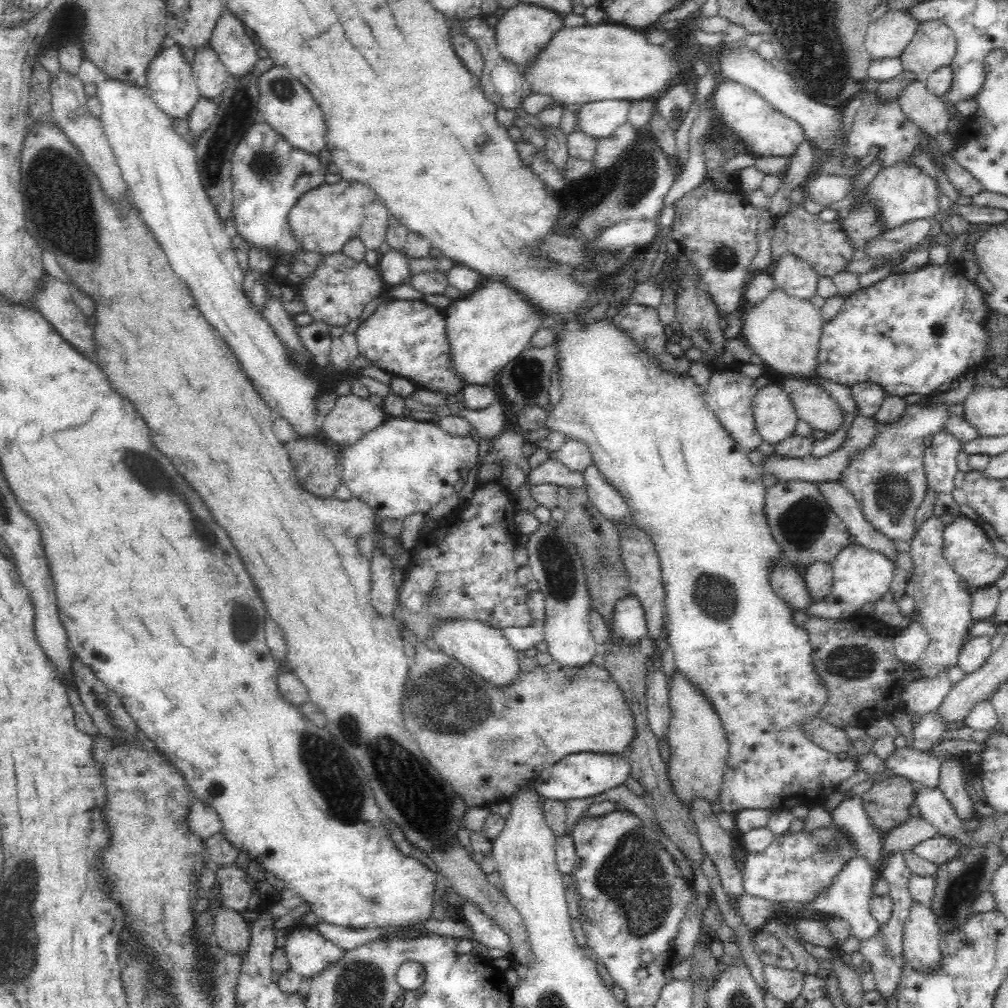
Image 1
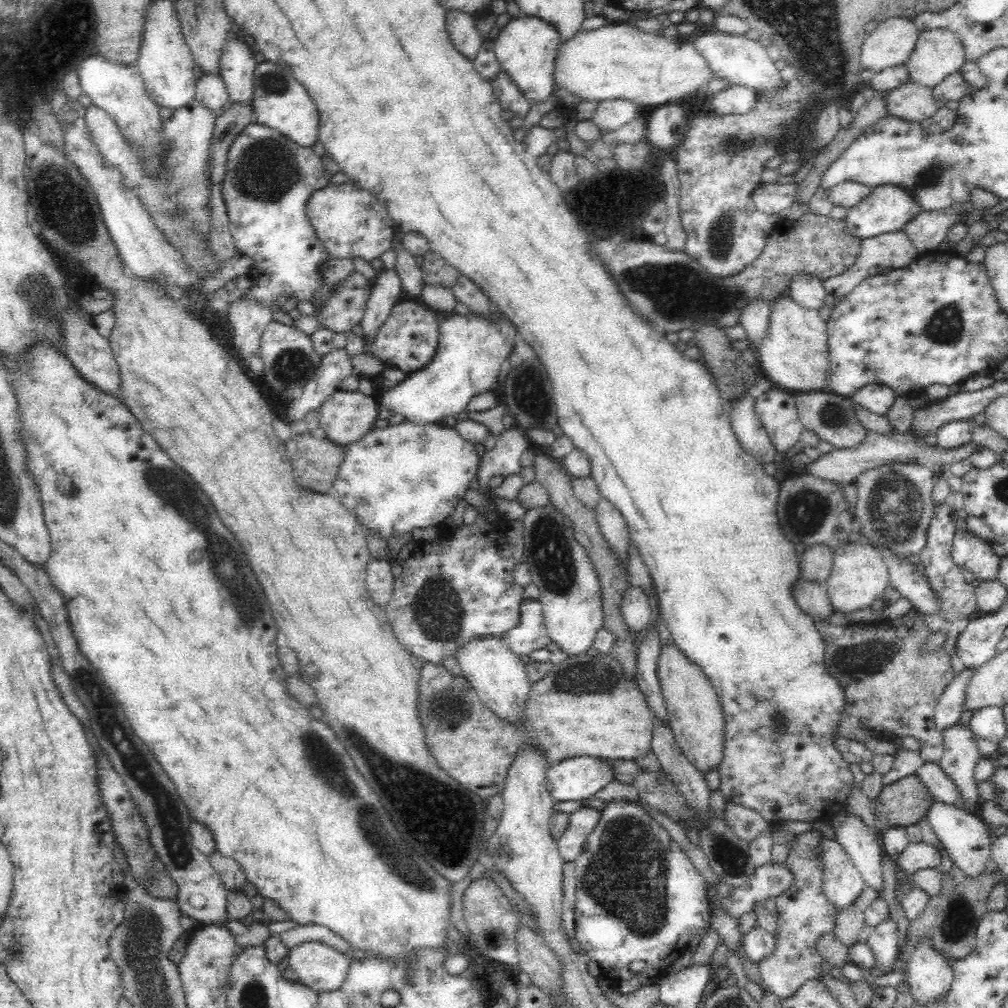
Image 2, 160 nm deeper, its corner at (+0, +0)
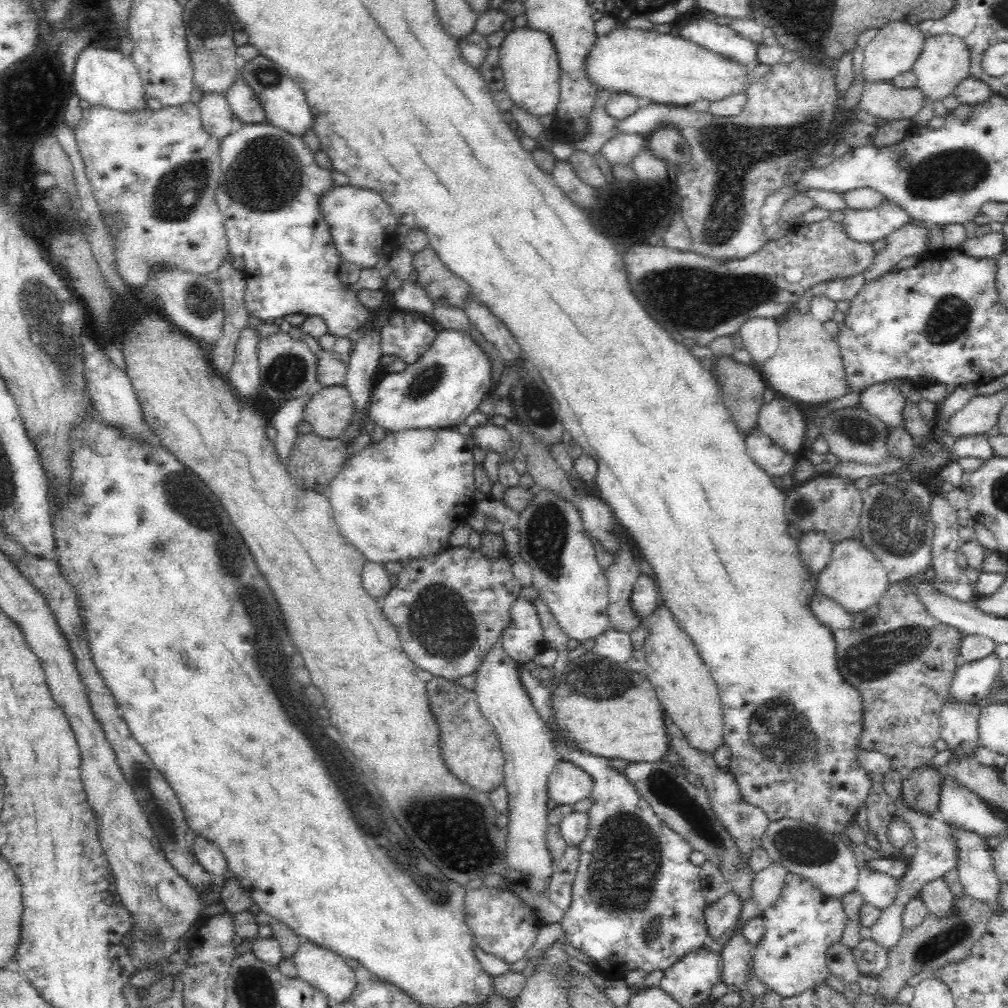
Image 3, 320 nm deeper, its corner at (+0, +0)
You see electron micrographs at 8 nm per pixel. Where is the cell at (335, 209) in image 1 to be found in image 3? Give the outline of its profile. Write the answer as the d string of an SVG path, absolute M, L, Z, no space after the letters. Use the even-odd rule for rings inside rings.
M350 184L334 186L320 197L319 203L343 261L357 264L361 269L372 268L398 247L402 234L400 224L378 192Z

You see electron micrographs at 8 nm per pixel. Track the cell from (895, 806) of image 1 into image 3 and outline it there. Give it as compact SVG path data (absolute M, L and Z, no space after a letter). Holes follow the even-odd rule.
M924 765L912 771L902 779L903 801L914 810L926 814L937 814L943 779L942 768Z

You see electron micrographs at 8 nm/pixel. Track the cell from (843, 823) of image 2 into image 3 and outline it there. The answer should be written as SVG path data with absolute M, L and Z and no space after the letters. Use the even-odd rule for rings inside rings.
M859 868L855 891L862 895L864 903L884 912L892 906L898 894L898 880L888 874Z

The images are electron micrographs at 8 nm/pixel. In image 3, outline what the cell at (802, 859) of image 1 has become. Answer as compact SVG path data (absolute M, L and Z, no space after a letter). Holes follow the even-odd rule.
M733 892L725 894L713 904L707 904L703 911L707 940L715 941L732 928L739 920L742 910L743 904Z

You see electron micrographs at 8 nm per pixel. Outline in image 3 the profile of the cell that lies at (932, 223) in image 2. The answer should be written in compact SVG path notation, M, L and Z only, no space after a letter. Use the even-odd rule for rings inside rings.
M906 223L887 236L886 244L873 258L871 265L862 273L861 284L880 278L891 272L904 258L922 255L928 244L928 225Z

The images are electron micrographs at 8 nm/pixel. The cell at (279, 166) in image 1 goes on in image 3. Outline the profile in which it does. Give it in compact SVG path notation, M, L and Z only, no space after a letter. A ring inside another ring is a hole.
M243 123L237 125L234 130L220 140L220 158L221 158L221 179L215 190L215 199L223 214L225 229L227 232L229 254L240 256L244 260L245 277L247 280L247 289L244 291L244 302L251 316L255 316L262 321L275 319L277 322L286 314L305 314L309 316L320 316L326 323L327 332L336 337L346 337L351 332L363 332L369 327L373 319L374 310L370 309L365 304L360 302L357 297L357 292L350 289L350 285L342 282L338 276L338 268L340 268L341 259L340 253L336 248L333 236L331 235L330 224L324 218L320 210L320 197L334 187L332 182L331 171L320 168L314 161L312 150L308 149L304 144L303 137L294 136L281 128L272 126L270 123L248 124Z

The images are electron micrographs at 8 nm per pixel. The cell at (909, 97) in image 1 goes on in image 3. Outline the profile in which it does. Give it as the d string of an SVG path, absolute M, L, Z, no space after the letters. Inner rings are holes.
M866 80L858 110L874 117L894 120L913 118L924 104L925 94L918 87L898 88L891 81Z

